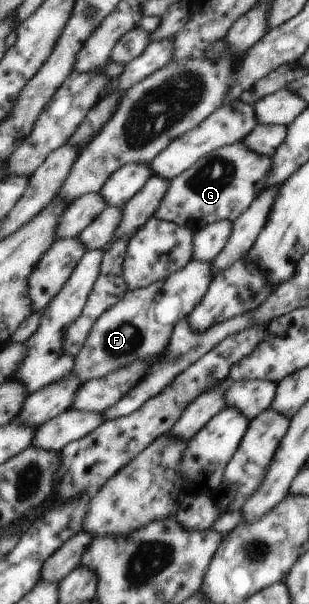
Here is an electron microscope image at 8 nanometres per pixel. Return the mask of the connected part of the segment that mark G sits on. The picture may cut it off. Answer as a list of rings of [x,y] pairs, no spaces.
[[[242,142],[217,148],[196,160],[190,168],[186,168],[170,179],[170,190],[166,194],[166,198],[162,200],[155,216],[178,226],[186,226],[193,232],[220,220],[234,222],[266,188],[266,180],[269,179],[270,160],[272,160],[271,156],[262,156],[262,154],[252,152]]]

